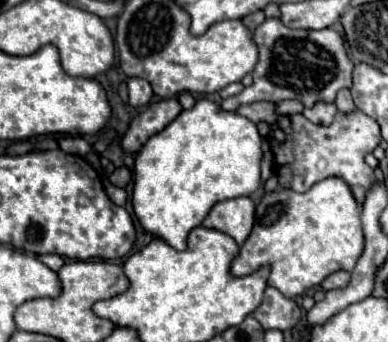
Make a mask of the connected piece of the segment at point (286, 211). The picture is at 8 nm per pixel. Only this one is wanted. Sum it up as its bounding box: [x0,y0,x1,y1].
[230,177,364,299]

